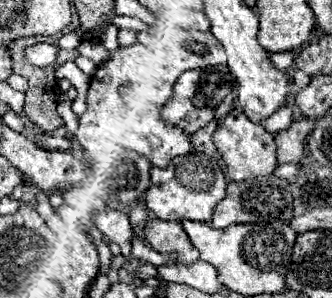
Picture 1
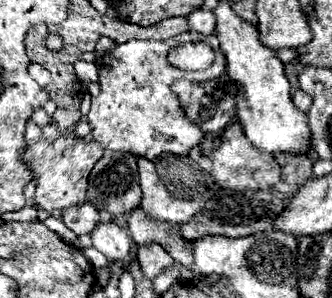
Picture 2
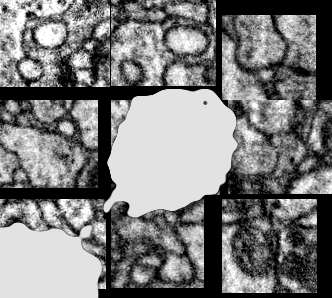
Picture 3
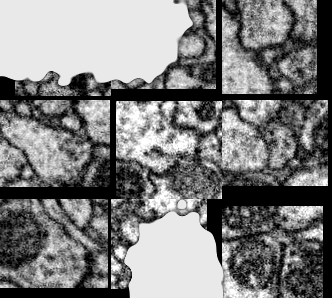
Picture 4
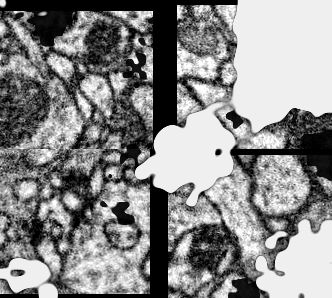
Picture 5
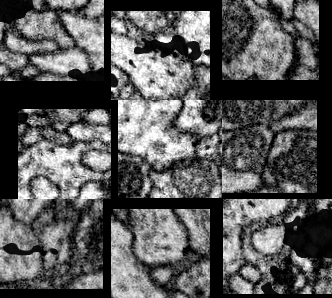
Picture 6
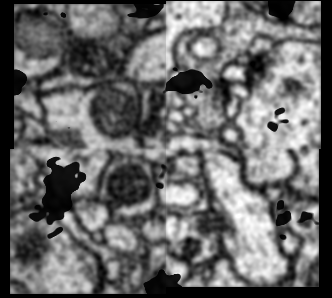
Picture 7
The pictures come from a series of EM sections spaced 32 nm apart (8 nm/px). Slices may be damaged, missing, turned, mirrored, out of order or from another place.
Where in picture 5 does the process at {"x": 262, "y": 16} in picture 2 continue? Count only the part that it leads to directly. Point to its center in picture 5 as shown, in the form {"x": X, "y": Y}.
{"x": 282, "y": 186}

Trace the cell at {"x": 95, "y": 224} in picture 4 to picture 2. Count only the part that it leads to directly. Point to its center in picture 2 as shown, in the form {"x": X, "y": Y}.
{"x": 112, "y": 241}

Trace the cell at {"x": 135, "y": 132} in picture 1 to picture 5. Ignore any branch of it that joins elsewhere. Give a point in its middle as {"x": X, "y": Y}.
{"x": 98, "y": 271}

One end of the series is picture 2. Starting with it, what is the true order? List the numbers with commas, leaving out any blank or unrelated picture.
2, 7, 3, 4, 6, 1, 5

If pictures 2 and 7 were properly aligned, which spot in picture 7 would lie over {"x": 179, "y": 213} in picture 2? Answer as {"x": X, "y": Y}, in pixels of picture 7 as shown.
{"x": 35, "y": 70}

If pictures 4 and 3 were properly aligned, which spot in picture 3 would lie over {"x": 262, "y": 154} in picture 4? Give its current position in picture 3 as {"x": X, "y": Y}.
{"x": 269, "y": 158}

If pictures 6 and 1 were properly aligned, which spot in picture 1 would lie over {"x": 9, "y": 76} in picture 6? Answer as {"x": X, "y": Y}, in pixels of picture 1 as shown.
{"x": 137, "y": 286}

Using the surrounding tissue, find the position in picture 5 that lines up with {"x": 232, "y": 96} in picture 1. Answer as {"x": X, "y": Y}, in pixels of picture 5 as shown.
{"x": 231, "y": 257}

